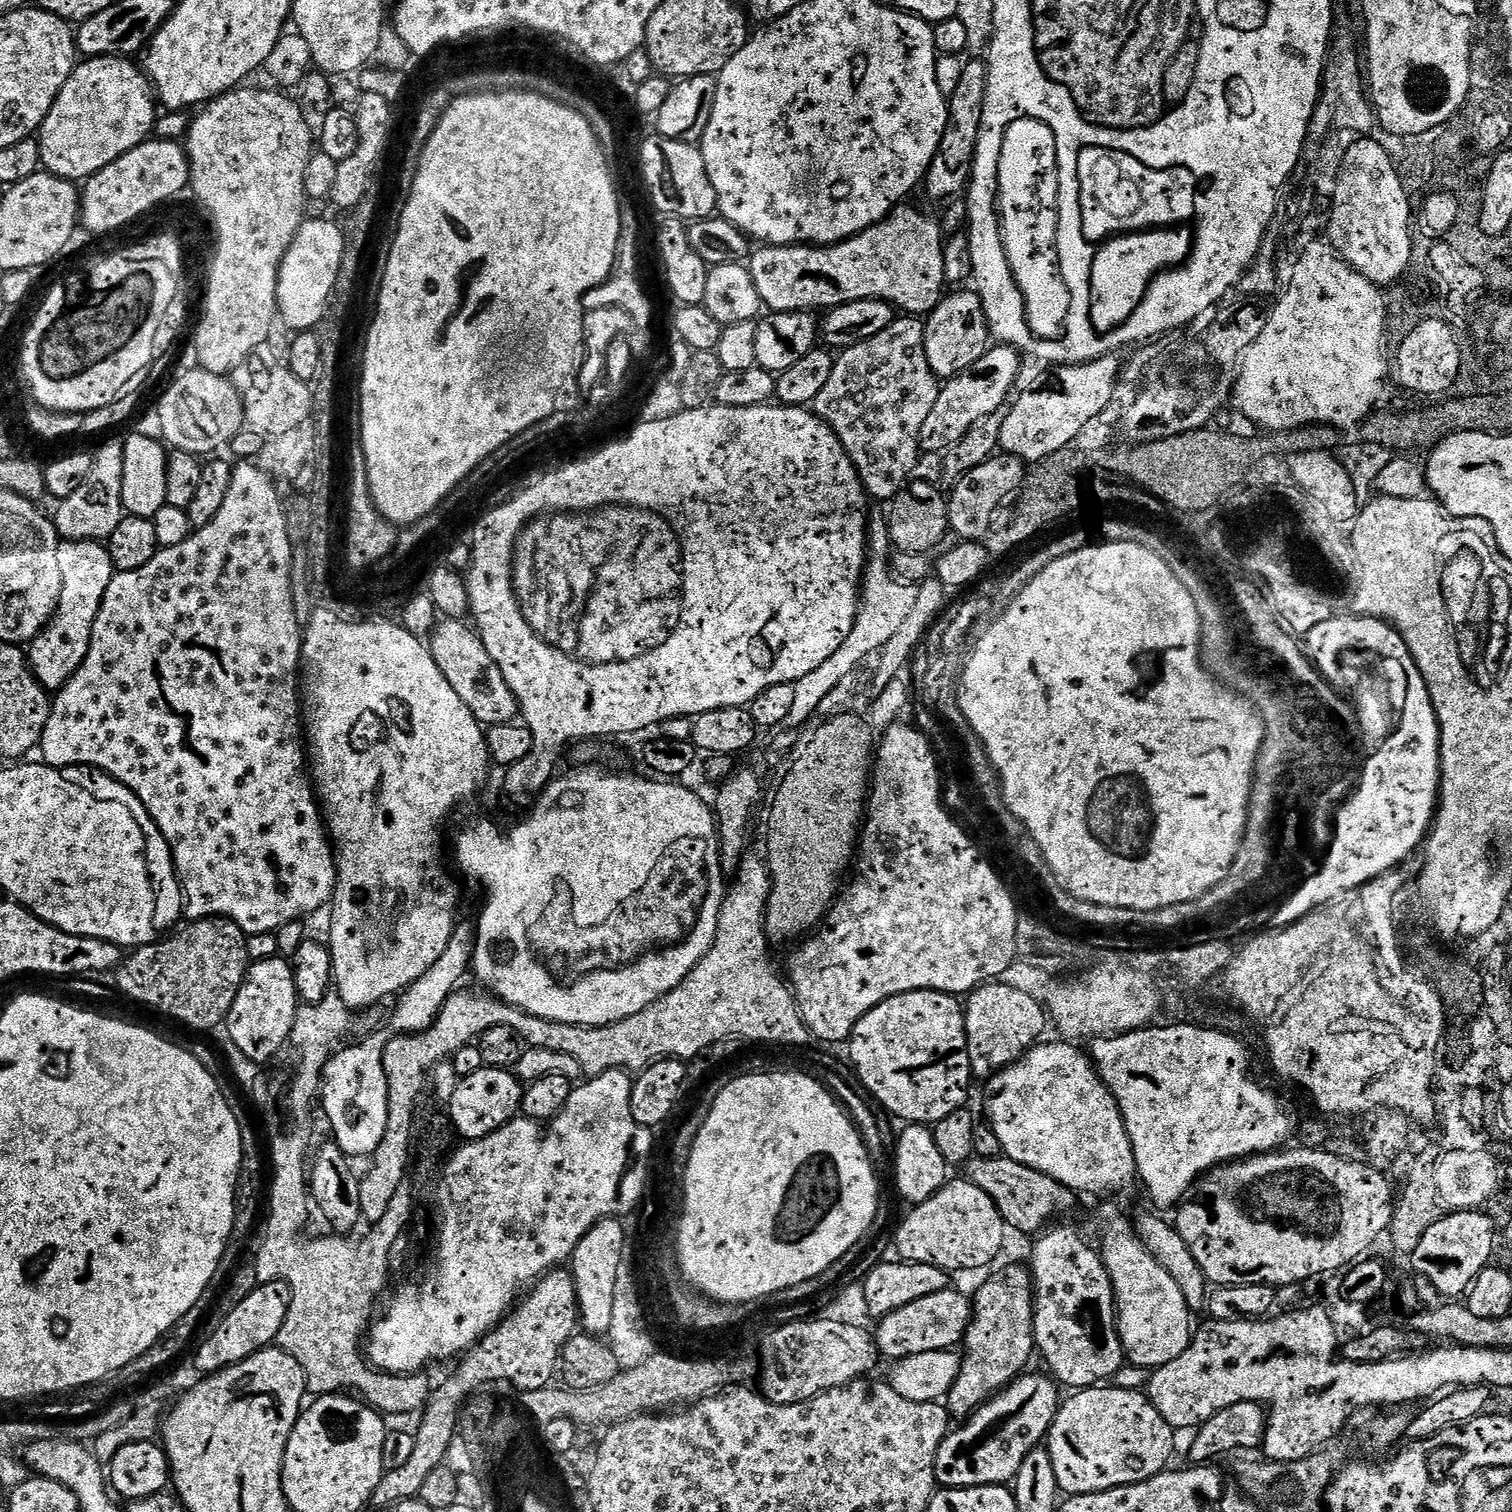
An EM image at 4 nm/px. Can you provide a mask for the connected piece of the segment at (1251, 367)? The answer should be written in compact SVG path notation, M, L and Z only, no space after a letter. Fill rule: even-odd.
M1318 246L1310 247L1310 254L1307 255L1305 261L1299 264L1299 267L1296 268L1295 279L1293 280L1293 284L1287 294L1283 296L1283 299L1280 299L1280 308L1276 308L1276 316L1272 316L1272 324L1268 324L1268 332L1264 332L1264 336L1260 336L1260 344L1256 344L1256 348L1245 348L1244 355L1239 357L1238 360L1238 369L1240 368L1240 373L1236 376L1236 384L1231 385L1230 388L1230 400L1236 403L1236 408L1241 412L1242 415L1245 416L1248 420L1253 420L1254 423L1257 424L1258 429L1263 430L1265 433L1276 433L1276 432L1284 432L1284 431L1294 431L1297 428L1306 427L1308 425L1329 425L1331 427L1337 428L1339 430L1346 429L1347 424L1355 424L1359 425L1361 421L1365 419L1369 415L1370 410L1368 407L1372 404L1372 395L1376 392L1376 383L1380 380L1380 343L1384 340L1384 296L1379 287L1375 284L1370 284L1368 279L1364 276L1359 276L1356 271L1347 264L1344 263L1338 256L1334 255L1331 251L1325 250L1323 252L1322 249L1318 248Z

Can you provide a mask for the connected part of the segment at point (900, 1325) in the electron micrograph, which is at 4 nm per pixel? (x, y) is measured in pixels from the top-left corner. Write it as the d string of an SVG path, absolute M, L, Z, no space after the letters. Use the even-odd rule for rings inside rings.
M945 1290L938 1294L930 1294L926 1298L918 1298L890 1315L883 1317L874 1328L874 1343L881 1357L889 1356L895 1362L910 1354L926 1354L927 1352L946 1352L963 1341L964 1331L972 1318L972 1306L969 1297L960 1292Z

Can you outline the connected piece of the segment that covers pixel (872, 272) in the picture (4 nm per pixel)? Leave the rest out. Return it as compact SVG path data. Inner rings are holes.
M897 206L888 213L884 219L878 221L874 226L870 226L866 230L862 230L858 235L851 236L848 240L840 240L837 244L825 244L823 246L817 245L765 245L757 247L749 255L746 262L748 273L751 276L751 280L755 286L755 292L759 295L761 303L773 313L777 312L803 312L803 311L815 311L816 308L822 308L821 310L829 310L836 308L842 304L854 303L859 300L882 300L889 306L895 306L901 313L904 314L921 314L929 313L937 303L942 299L942 291L940 287L944 284L944 276L946 276L944 249L945 245L940 242L940 236L942 237L942 228L939 223L934 219L931 220L924 212L919 212L916 208L904 208L905 206Z

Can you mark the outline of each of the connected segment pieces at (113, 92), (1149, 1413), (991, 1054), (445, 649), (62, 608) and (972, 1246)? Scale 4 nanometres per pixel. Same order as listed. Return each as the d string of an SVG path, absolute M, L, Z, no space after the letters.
M113 54L85 59L80 62L84 64L78 65L69 74L68 81L65 84L63 81L59 85L56 95L52 97L52 103L48 105L38 124L40 160L44 163L45 173L59 176L61 180L83 182L98 170L110 166L110 162L114 162L122 154L143 144L149 133L153 131L158 119L158 112L152 109L153 97L145 81L142 78L140 81L135 70L118 57L119 55Z
M1097 1386L1073 1391L1069 1396L1072 1397L1059 1405L1046 1437L1046 1457L1053 1466L1056 1485L1061 1493L1085 1496L1087 1492L1105 1492L1107 1488L1121 1488L1124 1484L1149 1480L1165 1467L1169 1429L1139 1391Z
M989 982L967 993L963 1001L964 1030L968 1039L968 1067L971 1075L987 1078L1019 1060L1041 1039L1046 1012L1028 992L1012 984Z
M448 618L443 622L445 624L437 623L430 633L430 641L432 640L430 657L442 678L454 688L454 694L462 698L466 710L474 714L474 718L480 725L491 726L515 721L518 716L516 701L506 687L492 688L494 676L490 671L490 661L479 635L472 631L467 623L466 625L460 624L464 622L459 619Z
M65 540L54 552L58 595L54 611L44 627L32 637L26 648L26 664L36 683L55 694L78 670L88 653L92 623L100 609L106 586L114 575L111 558L103 543L91 540Z
M965 1178L949 1179L933 1196L907 1210L894 1239L901 1261L943 1268L949 1274L972 1272L986 1267L1004 1244L1006 1225L994 1202Z

